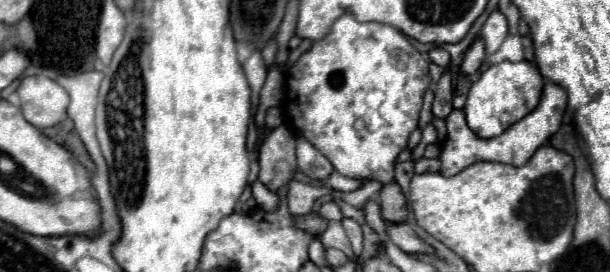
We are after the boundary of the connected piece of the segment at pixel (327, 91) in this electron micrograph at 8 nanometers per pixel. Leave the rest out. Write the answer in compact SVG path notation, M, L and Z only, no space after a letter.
M340 16L330 32L312 44L298 62L286 72L286 104L284 112L294 130L310 140L332 166L348 178L378 180L382 184L394 182L394 160L406 148L408 136L418 128L418 114L424 92L430 88L428 60L416 50L410 40L388 24L358 22L354 16Z

